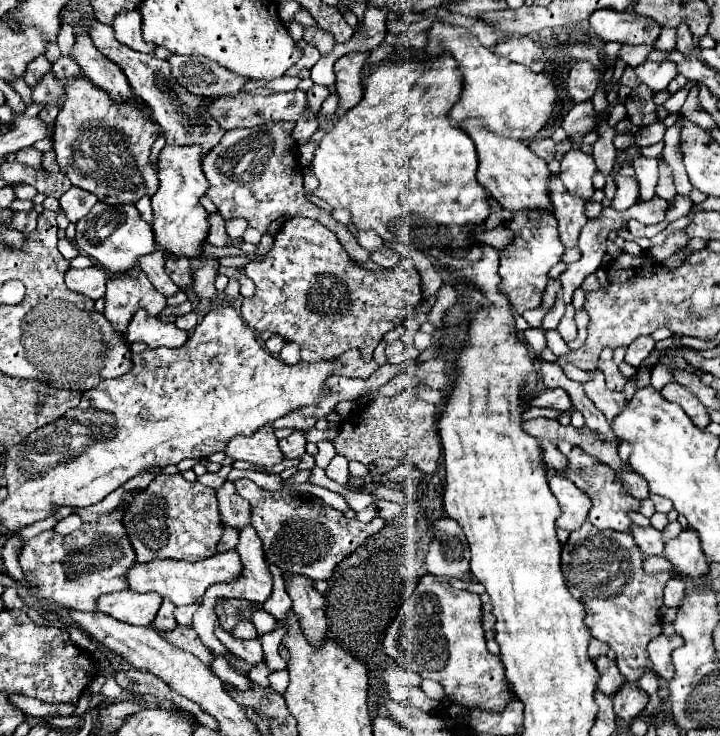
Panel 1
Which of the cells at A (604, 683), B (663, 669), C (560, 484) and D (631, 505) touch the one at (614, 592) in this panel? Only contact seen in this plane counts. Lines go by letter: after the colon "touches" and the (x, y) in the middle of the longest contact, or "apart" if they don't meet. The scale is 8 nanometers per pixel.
A: touches (621, 672)
B: touches (647, 650)
C: touches (580, 527)
D: touches (607, 528)

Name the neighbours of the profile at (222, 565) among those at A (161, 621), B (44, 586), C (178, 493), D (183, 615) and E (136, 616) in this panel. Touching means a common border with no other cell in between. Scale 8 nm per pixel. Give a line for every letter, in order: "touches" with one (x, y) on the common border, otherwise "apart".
A: touches (171, 602)
B: touches (125, 574)
C: touches (177, 559)
D: touches (188, 603)
E: touches (147, 591)

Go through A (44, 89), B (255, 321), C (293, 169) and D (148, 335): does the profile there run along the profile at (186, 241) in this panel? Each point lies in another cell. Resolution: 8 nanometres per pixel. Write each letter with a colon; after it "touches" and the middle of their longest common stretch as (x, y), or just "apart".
A: touches (158, 182)
B: apart
C: touches (204, 174)
D: apart

